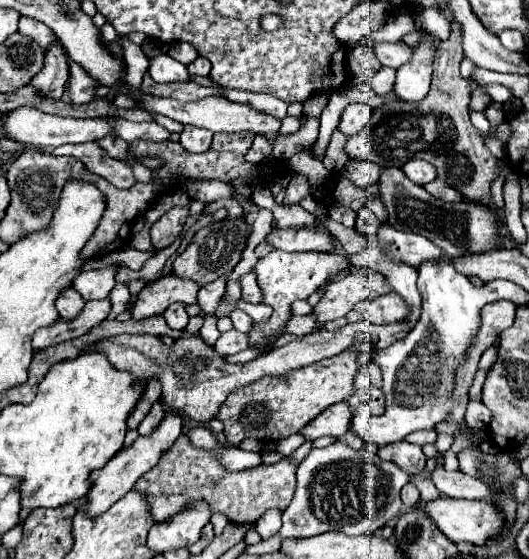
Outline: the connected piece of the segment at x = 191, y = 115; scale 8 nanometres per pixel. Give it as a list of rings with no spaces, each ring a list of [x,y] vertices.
[[[137,92],[137,96],[145,102],[145,106],[149,110],[153,110],[157,114],[169,116],[169,118],[181,122],[181,124],[207,128],[211,132],[243,132],[243,130],[249,130],[249,132],[263,134],[263,136],[271,136],[271,134],[275,136],[277,130],[281,128],[281,120],[279,118],[255,110],[251,104],[231,102],[231,100],[223,98],[223,96],[207,96],[207,98],[195,100],[195,102],[175,102],[171,98],[145,98],[141,92]]]

